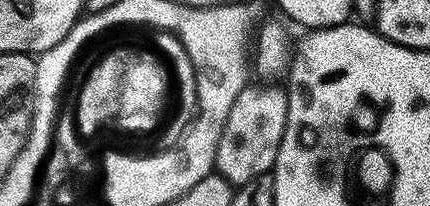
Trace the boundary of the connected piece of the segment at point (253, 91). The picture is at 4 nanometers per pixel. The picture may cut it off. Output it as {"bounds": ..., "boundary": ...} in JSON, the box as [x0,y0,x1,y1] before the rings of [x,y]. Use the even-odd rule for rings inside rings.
{"bounds":[214,83,287,186],"boundary":[[[248,83],[241,94],[237,94],[237,102],[233,102],[229,118],[225,118],[225,126],[217,142],[214,171],[232,186],[253,182],[253,178],[266,176],[274,169],[277,150],[285,134],[287,93],[282,87],[274,88],[271,84],[274,83]]]}

